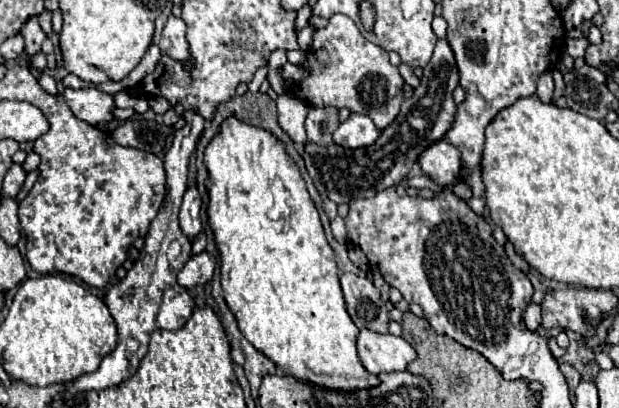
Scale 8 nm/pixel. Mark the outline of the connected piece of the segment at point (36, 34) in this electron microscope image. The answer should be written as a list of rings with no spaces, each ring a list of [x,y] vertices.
[[[38,16],[28,18],[26,24],[22,26],[22,32],[20,32],[20,34],[22,34],[24,40],[26,40],[26,52],[28,52],[28,54],[40,52],[40,44],[42,44],[42,40],[46,38],[46,34],[44,34],[44,30],[42,30],[40,24],[38,24]]]

